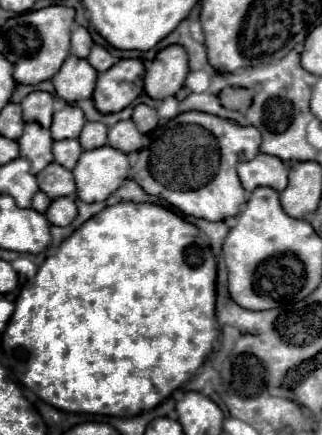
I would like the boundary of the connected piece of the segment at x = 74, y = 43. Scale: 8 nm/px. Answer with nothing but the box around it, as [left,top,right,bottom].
[71,27,93,59]

